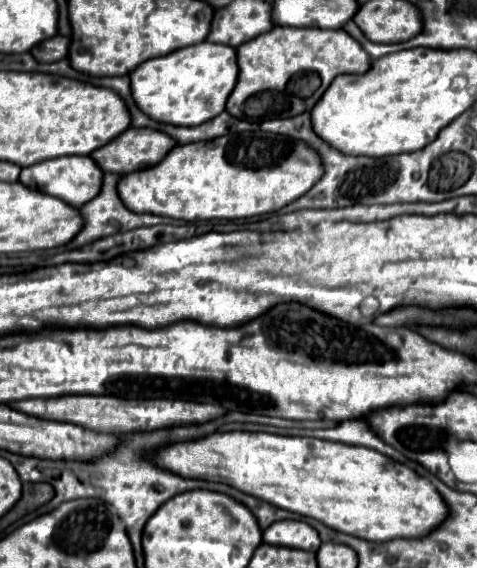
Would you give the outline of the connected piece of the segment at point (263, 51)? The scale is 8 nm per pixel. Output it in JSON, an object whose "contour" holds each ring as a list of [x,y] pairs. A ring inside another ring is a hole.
{"contour":[[[276,26],[238,48],[238,66],[238,84],[226,110],[236,118],[258,122],[310,112],[338,74],[362,74],[372,66],[372,58],[344,30]]]}

